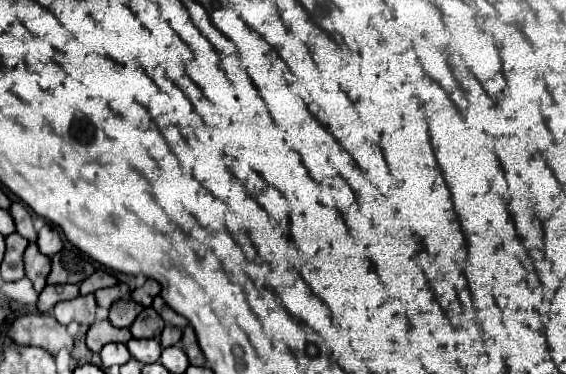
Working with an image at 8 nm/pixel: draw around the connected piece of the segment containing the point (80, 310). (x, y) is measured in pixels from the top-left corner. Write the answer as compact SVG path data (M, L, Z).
M79 295L71 301L57 303L53 313L55 313L57 321L63 323L63 325L69 325L71 321L77 321L79 325L89 327L95 321L95 309L97 309L97 303L95 303L93 295Z

